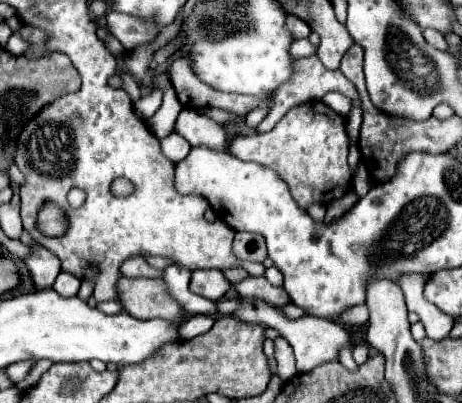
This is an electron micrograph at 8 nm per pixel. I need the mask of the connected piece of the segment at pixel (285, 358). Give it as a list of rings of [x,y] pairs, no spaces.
[[[277,337],[277,339],[275,339],[275,359],[277,359],[279,377],[287,383],[297,371],[295,371],[293,349],[291,349],[291,345],[289,345],[283,337]]]

